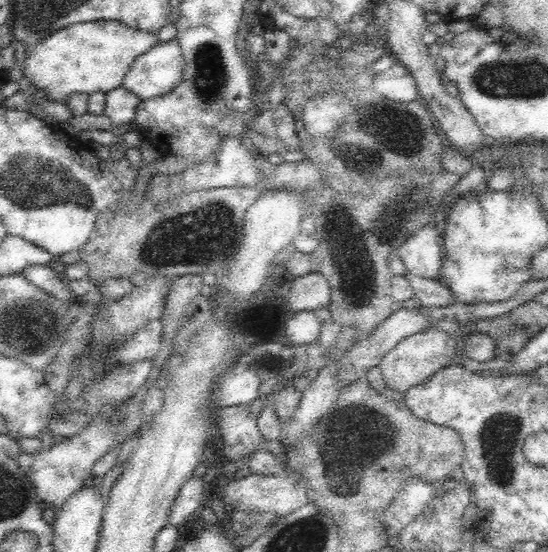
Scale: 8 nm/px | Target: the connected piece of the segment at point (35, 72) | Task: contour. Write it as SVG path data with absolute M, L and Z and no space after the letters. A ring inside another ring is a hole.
M97 20L58 29L26 49L22 62L24 79L45 93L51 102L64 102L75 93L107 93L121 87L136 57L158 44L157 34L145 33L119 21Z

